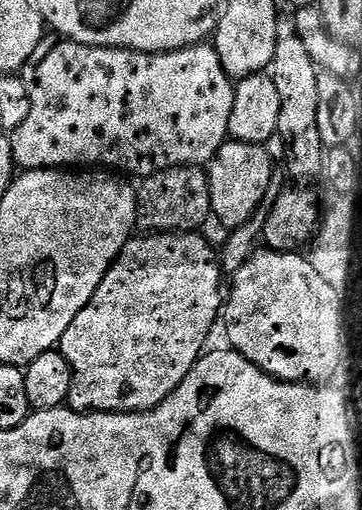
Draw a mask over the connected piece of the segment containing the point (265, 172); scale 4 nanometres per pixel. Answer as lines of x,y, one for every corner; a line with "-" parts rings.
228,139
225,144
217,151
217,155
209,163
209,176
211,178
211,212
223,225
227,225
228,230
237,228
241,223
248,221
265,199
265,195
272,192
271,186
271,167
273,160
264,149
262,144
253,142
241,142

